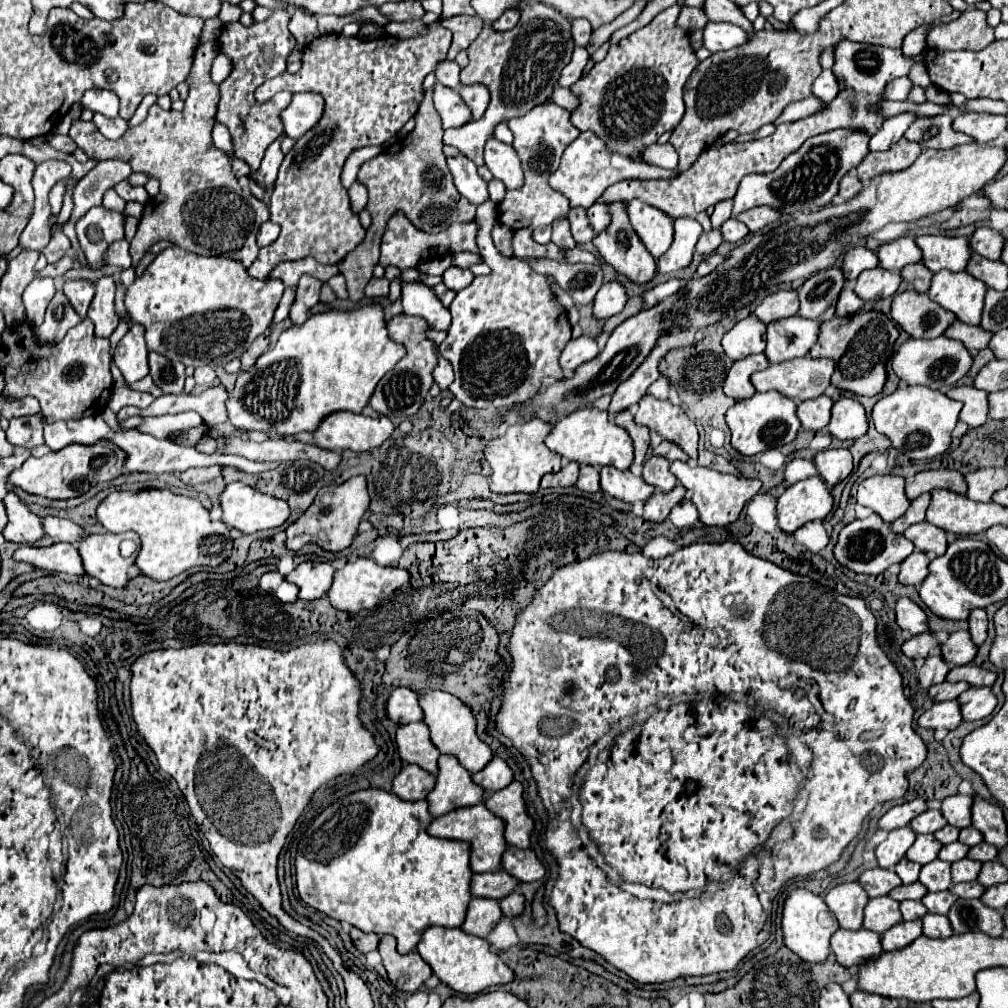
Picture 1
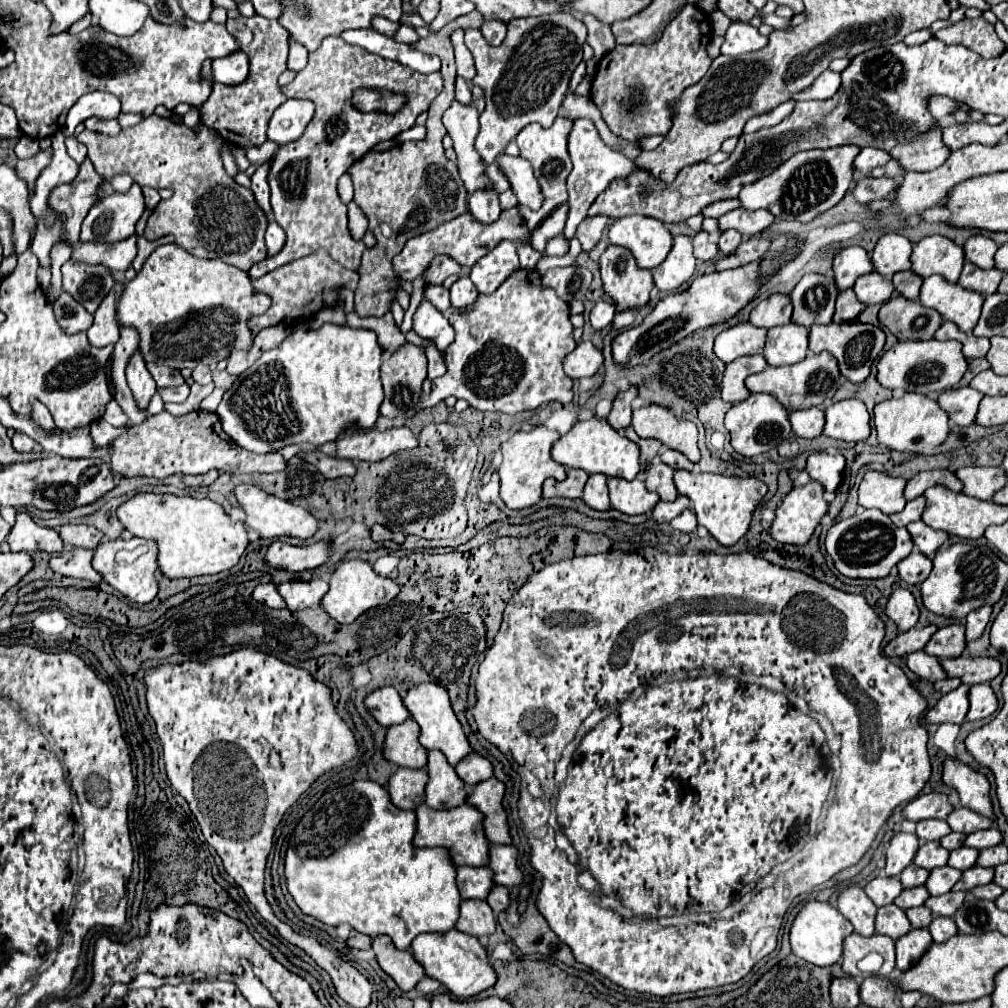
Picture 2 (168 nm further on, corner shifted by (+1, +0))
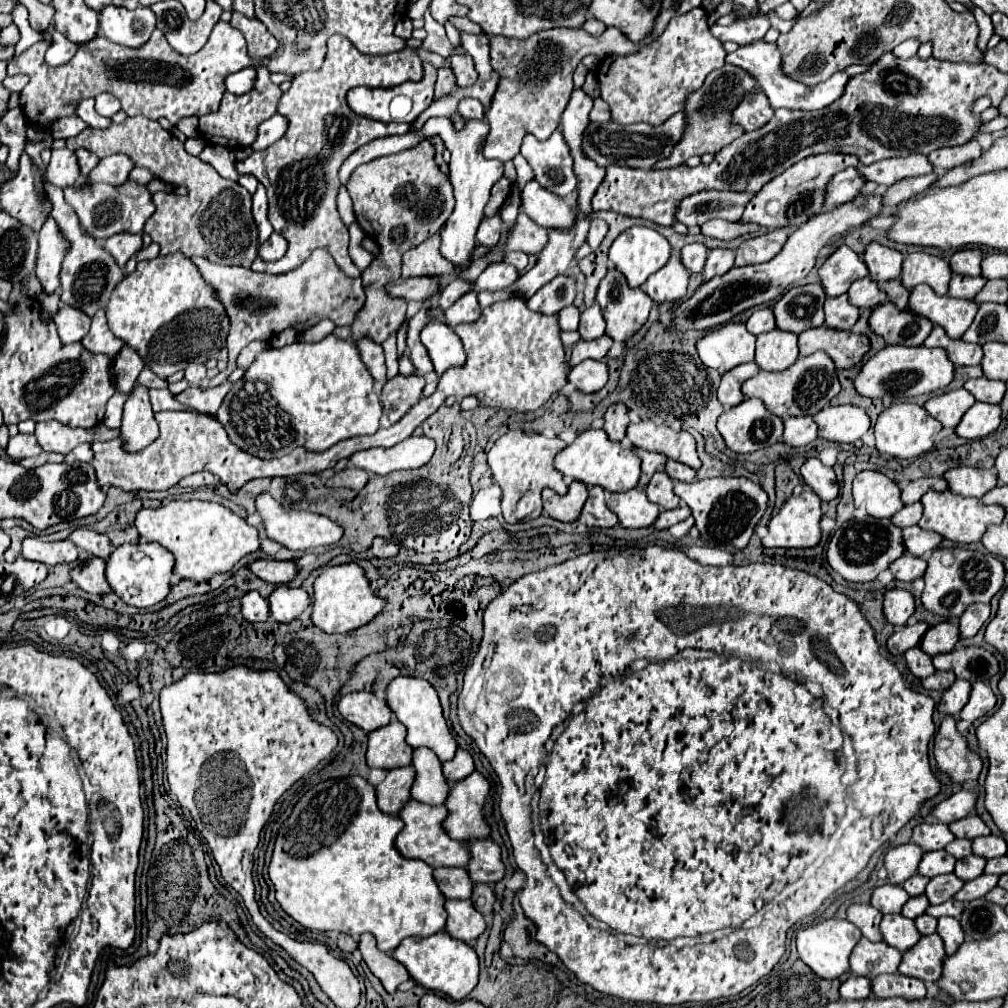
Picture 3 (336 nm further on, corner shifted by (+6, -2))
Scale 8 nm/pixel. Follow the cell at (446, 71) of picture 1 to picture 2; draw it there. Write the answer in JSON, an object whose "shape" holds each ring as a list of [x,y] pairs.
{"shape":[[[459,77],[455,79],[455,99],[459,103],[471,103],[471,85]]]}

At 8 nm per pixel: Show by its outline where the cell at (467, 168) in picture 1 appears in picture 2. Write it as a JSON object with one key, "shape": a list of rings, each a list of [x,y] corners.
{"shape":[[[493,189],[491,191],[473,191],[469,195],[469,211],[475,215],[477,221],[493,223],[501,213],[497,193]]]}

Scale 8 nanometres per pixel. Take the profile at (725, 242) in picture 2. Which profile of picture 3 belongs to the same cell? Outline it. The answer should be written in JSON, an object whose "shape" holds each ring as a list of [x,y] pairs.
{"shape":[[[714,249],[708,253],[708,261],[702,271],[702,277],[704,277],[704,281],[710,281],[712,277],[728,273],[732,267],[734,267],[734,251],[732,249]]]}

